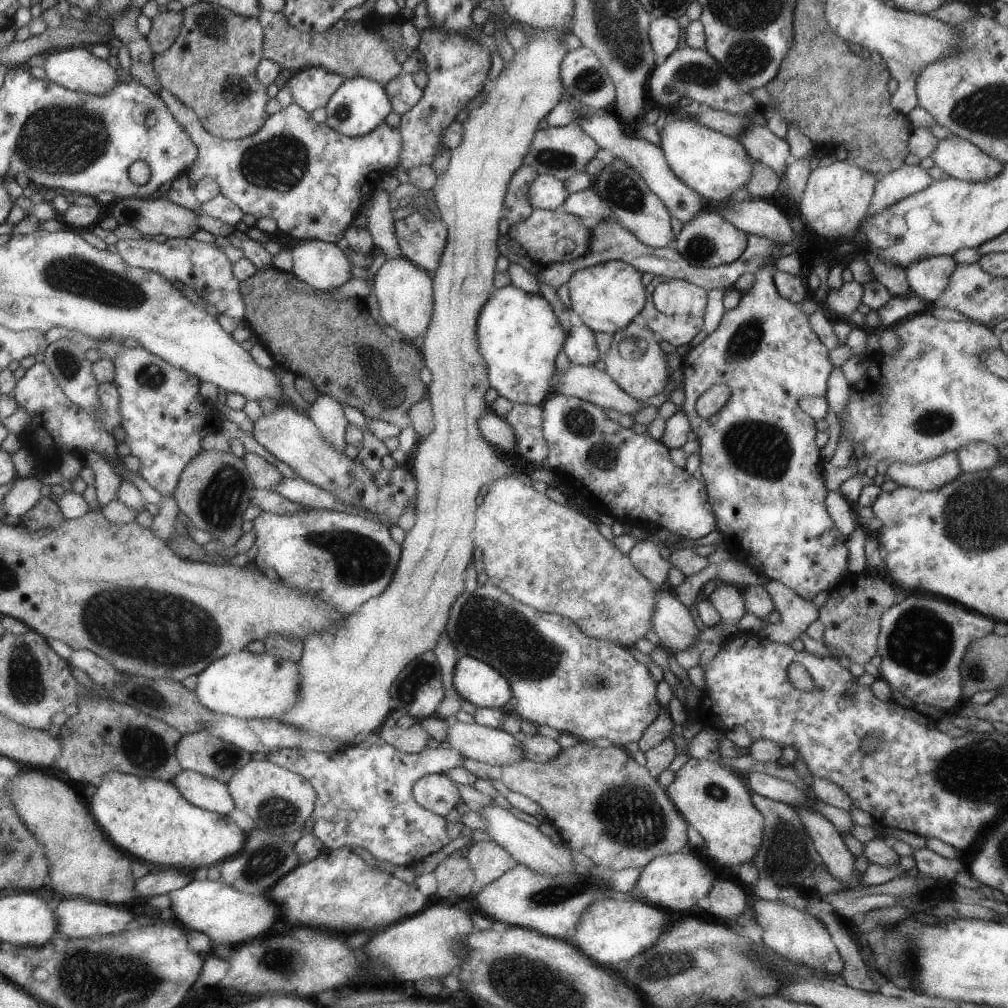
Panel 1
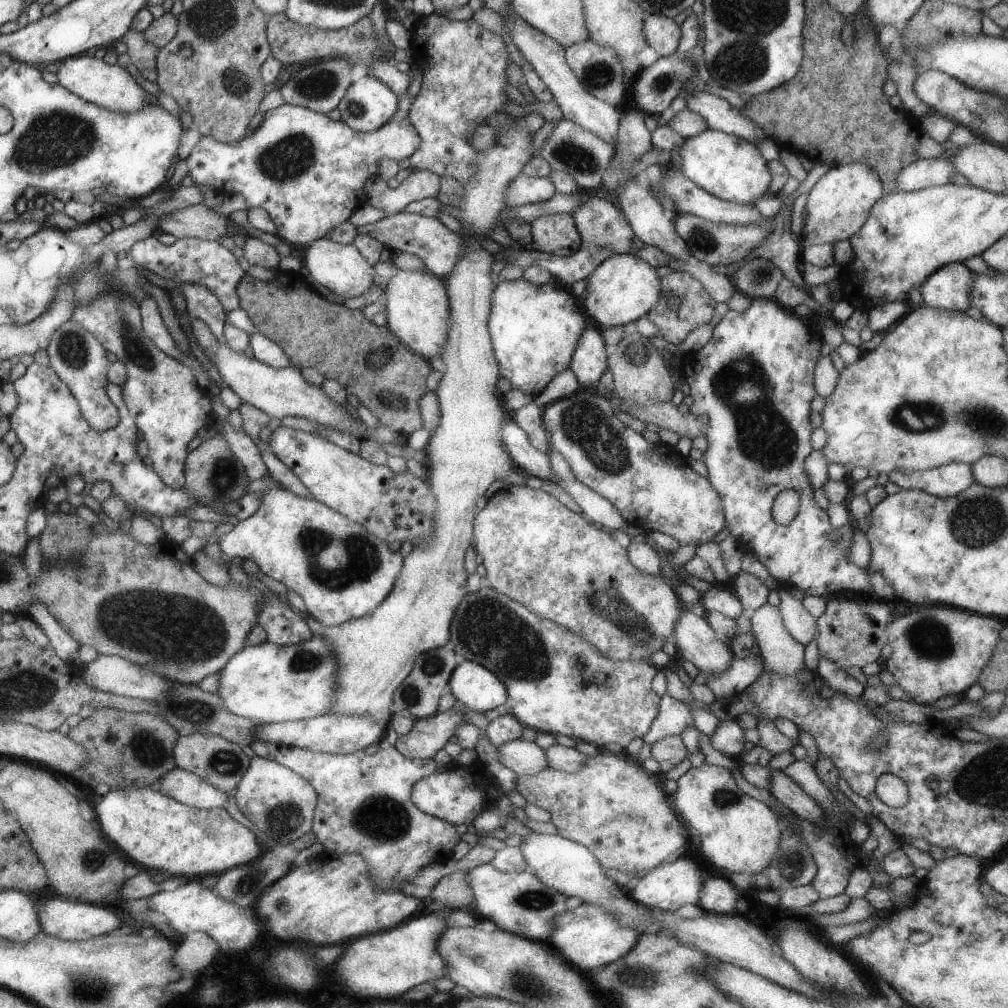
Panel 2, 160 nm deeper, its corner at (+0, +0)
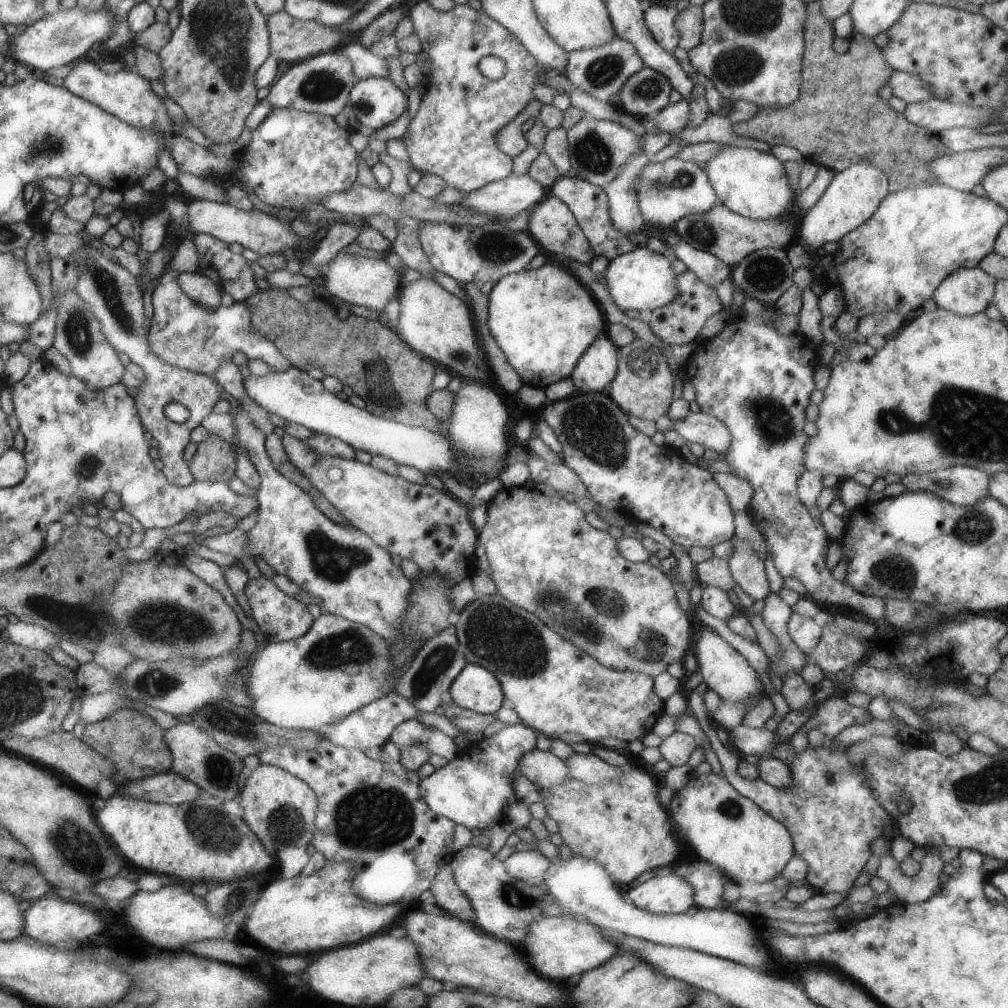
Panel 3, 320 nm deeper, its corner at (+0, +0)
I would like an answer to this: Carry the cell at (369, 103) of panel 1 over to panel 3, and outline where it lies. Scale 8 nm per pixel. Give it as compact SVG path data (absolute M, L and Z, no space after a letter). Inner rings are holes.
M367 77L355 81L348 103L358 122L375 131L391 124L405 112L406 95L387 77Z

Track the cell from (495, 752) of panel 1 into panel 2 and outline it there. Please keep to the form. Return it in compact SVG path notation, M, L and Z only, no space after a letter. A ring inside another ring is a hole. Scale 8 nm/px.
M515 739L503 743L498 750L498 760L517 776L533 776L549 767L544 750L534 742Z

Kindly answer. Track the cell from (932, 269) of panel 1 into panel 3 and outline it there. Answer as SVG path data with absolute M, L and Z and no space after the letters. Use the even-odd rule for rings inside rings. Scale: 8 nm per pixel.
M979 267L958 268L939 284L932 299L940 309L968 317L984 312L992 302L996 282Z

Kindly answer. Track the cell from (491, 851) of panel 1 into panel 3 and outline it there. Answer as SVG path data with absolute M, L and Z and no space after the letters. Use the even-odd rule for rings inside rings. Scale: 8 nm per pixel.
M537 850L514 851L502 863L511 877L534 887L543 886L550 866L550 861Z

